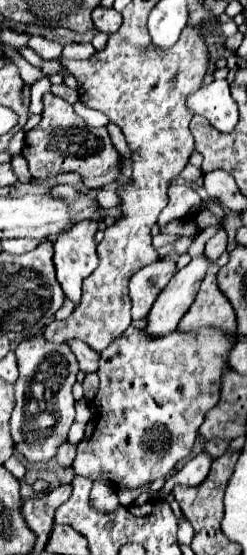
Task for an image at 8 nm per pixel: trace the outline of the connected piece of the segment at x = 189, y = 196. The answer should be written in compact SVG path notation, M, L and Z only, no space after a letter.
M171 184L169 186L169 204L159 214L157 224L163 226L163 224L167 224L173 218L189 216L191 214L191 206L195 206L199 202L201 202L201 198L199 198L199 194L193 188L189 188L185 184L181 184L181 186L179 184Z

